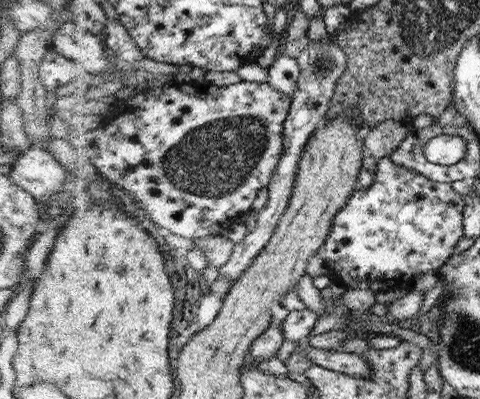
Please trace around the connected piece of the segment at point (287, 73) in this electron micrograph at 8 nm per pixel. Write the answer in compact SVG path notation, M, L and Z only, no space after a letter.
M281 55L276 58L269 68L271 83L280 93L294 95L299 91L300 76L303 73L301 63L295 57Z

